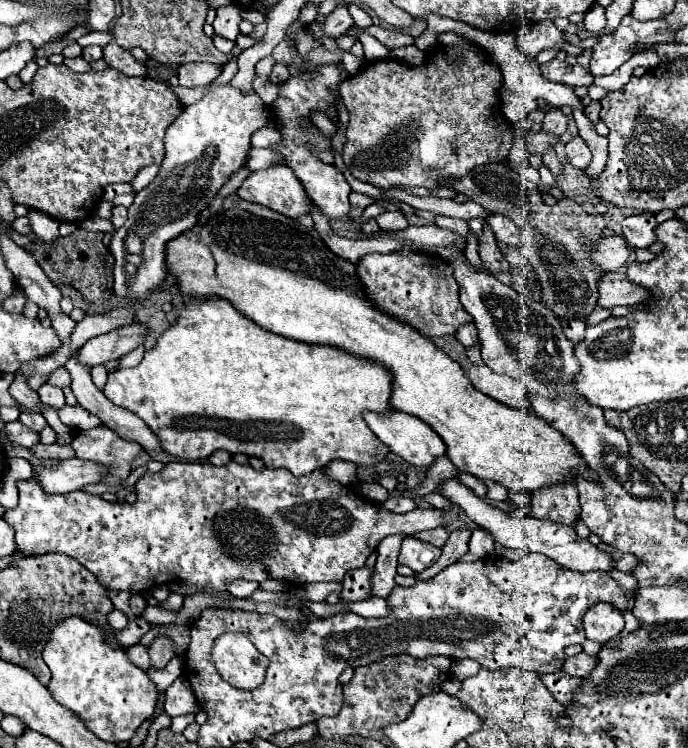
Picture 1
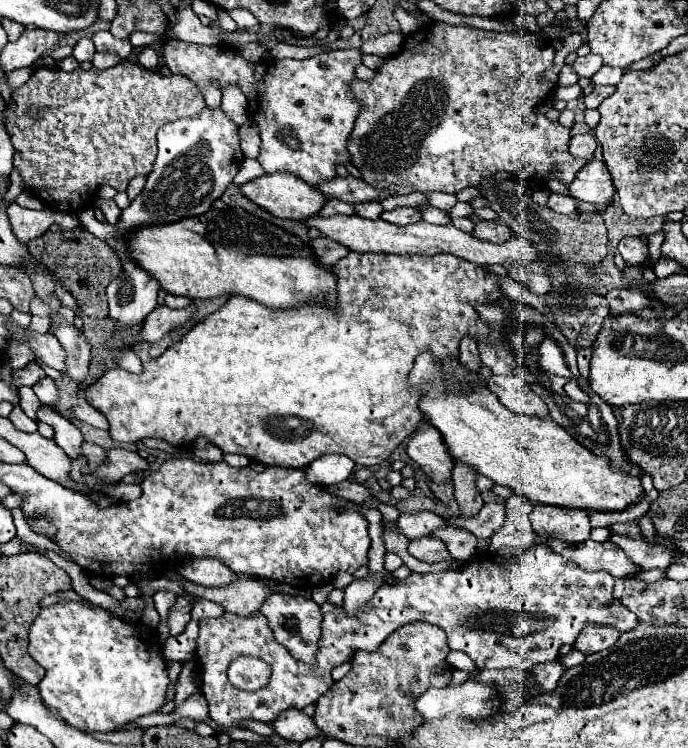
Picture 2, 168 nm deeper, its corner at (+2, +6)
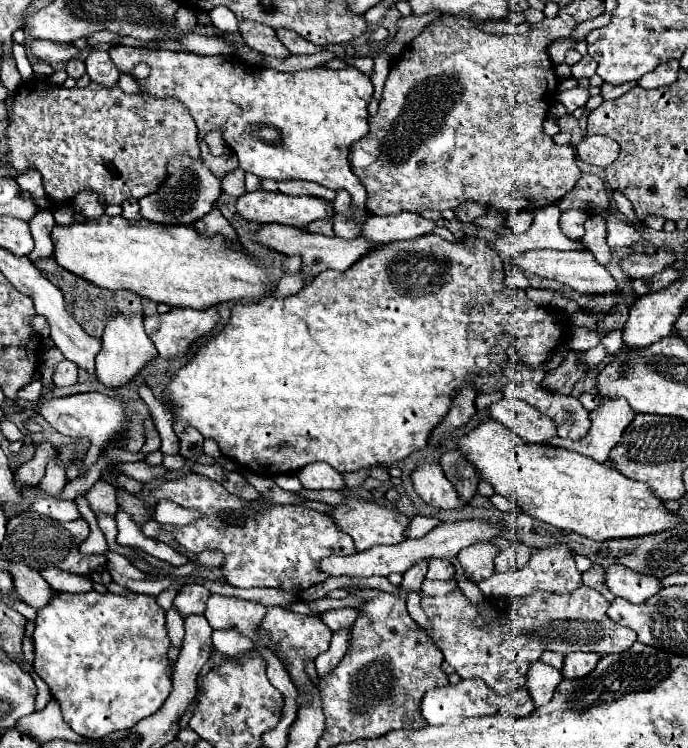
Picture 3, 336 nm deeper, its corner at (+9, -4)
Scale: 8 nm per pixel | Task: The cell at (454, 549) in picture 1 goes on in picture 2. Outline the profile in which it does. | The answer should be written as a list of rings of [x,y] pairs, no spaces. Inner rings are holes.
[[[456,460],[454,470],[452,470],[454,496],[460,504],[462,516],[466,516],[466,518],[476,516],[480,512],[480,508],[484,506],[482,496],[476,488],[476,476],[478,476],[478,472],[474,468],[470,468],[470,464],[462,464],[460,460]]]

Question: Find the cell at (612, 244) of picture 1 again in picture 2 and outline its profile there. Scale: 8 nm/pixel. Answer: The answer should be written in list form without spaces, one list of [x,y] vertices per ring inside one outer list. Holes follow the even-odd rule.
[[[622,238],[620,240],[620,254],[630,266],[642,264],[648,258],[648,246],[640,238]]]

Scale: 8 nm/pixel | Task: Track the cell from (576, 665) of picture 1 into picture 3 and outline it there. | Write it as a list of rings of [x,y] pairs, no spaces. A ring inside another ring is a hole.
[[[461,680],[459,684],[441,686],[435,690],[429,690],[421,700],[421,714],[431,726],[447,724],[449,720],[463,720],[469,716],[495,716],[495,714],[515,714],[515,716],[529,716],[535,710],[535,704],[529,696],[527,688],[517,688],[509,694],[497,694],[493,692],[483,680]]]

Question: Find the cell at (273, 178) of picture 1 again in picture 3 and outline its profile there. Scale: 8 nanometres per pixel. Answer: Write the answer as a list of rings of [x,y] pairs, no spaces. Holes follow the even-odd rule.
[[[247,192],[237,198],[237,212],[255,224],[289,224],[305,228],[319,218],[331,218],[333,206],[321,198],[285,196],[277,192]]]

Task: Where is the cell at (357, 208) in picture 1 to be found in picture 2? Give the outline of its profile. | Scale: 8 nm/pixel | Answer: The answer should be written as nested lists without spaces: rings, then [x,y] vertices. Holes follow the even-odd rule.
[[[330,198],[324,208],[320,210],[322,216],[334,216],[334,214],[354,214],[354,204],[346,204],[346,202],[340,202],[336,198]]]

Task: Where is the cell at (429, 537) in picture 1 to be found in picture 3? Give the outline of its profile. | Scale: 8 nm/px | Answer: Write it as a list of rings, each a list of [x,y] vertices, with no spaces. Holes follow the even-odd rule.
[[[343,490],[343,496],[345,496],[345,504],[335,506],[331,516],[335,518],[335,522],[341,530],[351,534],[351,538],[355,540],[355,548],[359,552],[369,550],[371,546],[377,546],[377,544],[399,544],[405,540],[405,530],[411,522],[405,514],[389,510],[389,508],[381,508],[381,506],[365,502],[357,496],[347,496],[347,490]]]

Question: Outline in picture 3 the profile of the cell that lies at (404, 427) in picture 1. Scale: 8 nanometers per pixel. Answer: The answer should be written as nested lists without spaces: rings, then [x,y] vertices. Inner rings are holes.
[[[423,462],[411,474],[415,492],[431,506],[437,508],[461,508],[463,502],[457,498],[455,488],[445,478],[441,466],[437,462]]]

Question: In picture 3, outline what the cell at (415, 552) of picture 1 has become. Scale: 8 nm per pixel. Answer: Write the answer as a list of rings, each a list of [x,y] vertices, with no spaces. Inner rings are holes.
[[[427,560],[427,566],[429,566],[429,572],[427,572],[429,580],[449,580],[455,576],[455,568],[449,562]]]

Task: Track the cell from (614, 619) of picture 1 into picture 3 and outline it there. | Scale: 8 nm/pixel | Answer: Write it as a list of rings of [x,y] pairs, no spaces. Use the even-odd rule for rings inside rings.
[[[573,652],[565,656],[565,664],[561,672],[565,678],[581,678],[597,666],[599,658],[601,656],[597,652]]]

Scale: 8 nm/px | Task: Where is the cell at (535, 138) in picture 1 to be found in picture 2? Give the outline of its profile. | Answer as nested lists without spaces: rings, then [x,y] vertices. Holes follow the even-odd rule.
[[[434,22],[434,25],[424,26],[416,32],[408,35],[402,45],[400,54],[392,56],[376,74],[374,80],[364,82],[364,80],[354,80],[352,82],[352,92],[356,94],[358,100],[362,100],[362,112],[354,124],[354,130],[350,134],[348,142],[348,152],[352,156],[352,164],[362,172],[362,178],[366,184],[378,188],[378,190],[390,190],[392,194],[412,194],[412,192],[448,192],[456,194],[462,188],[468,186],[478,186],[486,176],[492,176],[496,172],[508,172],[521,183],[525,184],[527,180],[539,180],[548,182],[552,174],[556,172],[556,178],[564,184],[570,184],[576,174],[590,162],[590,160],[576,160],[568,152],[568,142],[570,142],[570,128],[564,128],[560,122],[550,122],[542,112],[542,104],[546,98],[552,94],[552,86],[548,82],[542,82],[542,74],[546,68],[550,68],[554,62],[554,46],[548,36],[542,32],[488,32],[488,30],[478,30],[472,26],[450,26],[444,28],[444,22]],[[512,80],[522,80],[524,90],[510,90]]]

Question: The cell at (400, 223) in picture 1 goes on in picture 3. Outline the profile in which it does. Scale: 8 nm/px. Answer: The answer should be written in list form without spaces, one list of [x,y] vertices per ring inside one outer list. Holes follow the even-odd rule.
[[[403,212],[397,216],[369,216],[365,222],[361,236],[375,238],[377,242],[397,242],[397,240],[413,240],[425,236],[433,230],[435,222],[421,218],[419,214]]]

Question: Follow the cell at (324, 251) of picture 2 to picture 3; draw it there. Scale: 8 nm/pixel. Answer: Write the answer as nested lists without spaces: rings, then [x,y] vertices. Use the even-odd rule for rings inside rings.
[[[295,272],[295,274],[283,274],[283,278],[279,280],[277,288],[275,288],[275,296],[277,298],[285,298],[291,294],[297,294],[301,288],[305,286],[305,278],[303,272]]]

